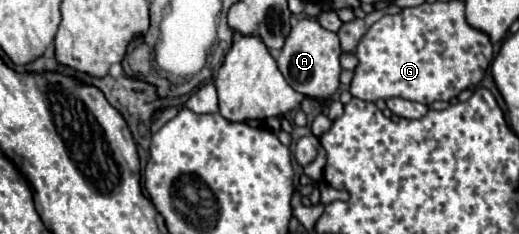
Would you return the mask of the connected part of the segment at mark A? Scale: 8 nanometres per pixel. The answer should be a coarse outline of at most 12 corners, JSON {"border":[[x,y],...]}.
{"border":[[302,18],[276,62],[296,92],[326,100],[340,86],[340,40]]}

